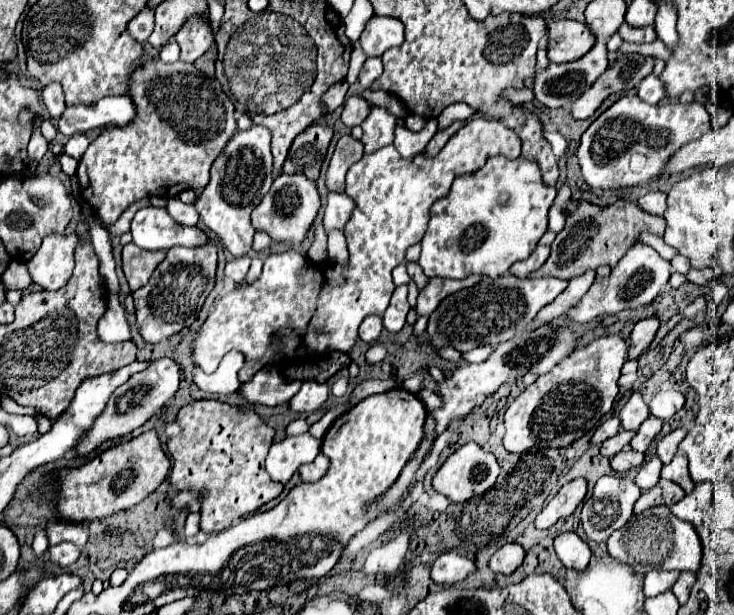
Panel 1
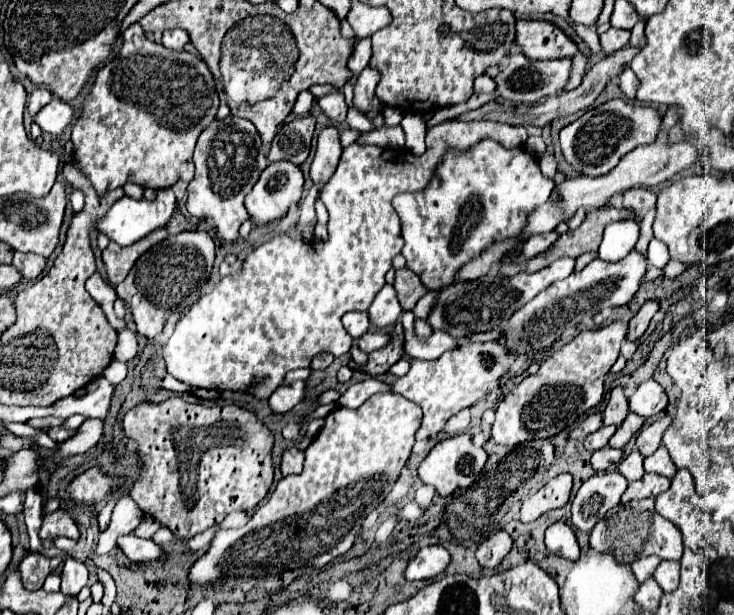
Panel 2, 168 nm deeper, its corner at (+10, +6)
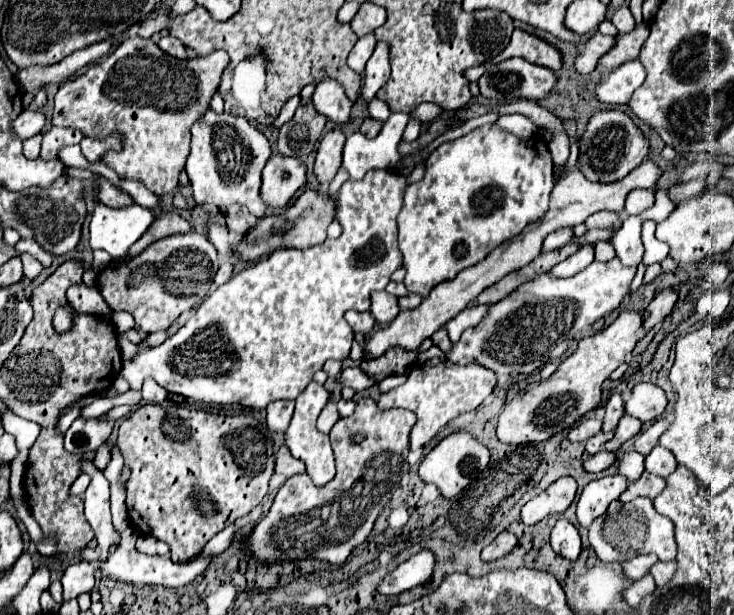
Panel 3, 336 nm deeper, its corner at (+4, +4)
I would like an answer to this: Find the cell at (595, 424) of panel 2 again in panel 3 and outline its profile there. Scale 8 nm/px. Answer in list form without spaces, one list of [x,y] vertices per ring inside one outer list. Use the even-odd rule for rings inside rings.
[[[584,418],[576,428],[570,430],[568,440],[570,440],[570,442],[586,442],[586,440],[592,438],[594,434],[598,434],[600,430],[602,430],[602,420]]]

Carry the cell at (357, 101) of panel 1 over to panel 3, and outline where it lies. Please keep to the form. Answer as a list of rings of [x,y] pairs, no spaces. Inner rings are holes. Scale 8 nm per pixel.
[[[324,80],[324,82],[316,84],[316,92],[314,92],[312,100],[314,100],[314,108],[320,114],[324,114],[328,120],[332,120],[336,124],[348,122],[352,102],[336,80]]]

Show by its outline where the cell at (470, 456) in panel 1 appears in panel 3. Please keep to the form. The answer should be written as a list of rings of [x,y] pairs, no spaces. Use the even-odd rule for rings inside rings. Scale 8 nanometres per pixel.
[[[456,432],[452,436],[446,436],[420,464],[420,478],[424,482],[436,484],[444,498],[452,498],[458,492],[462,492],[470,482],[478,480],[478,476],[486,470],[486,464],[490,460],[490,452],[486,446],[482,446],[474,436],[468,432]]]

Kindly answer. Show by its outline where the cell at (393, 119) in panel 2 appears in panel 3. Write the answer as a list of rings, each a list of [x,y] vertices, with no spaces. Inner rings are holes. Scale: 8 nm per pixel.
[[[392,112],[376,138],[366,138],[364,134],[354,132],[346,140],[342,168],[352,180],[362,180],[372,168],[396,168],[402,160],[398,154],[398,144],[408,118],[410,116],[406,112]]]

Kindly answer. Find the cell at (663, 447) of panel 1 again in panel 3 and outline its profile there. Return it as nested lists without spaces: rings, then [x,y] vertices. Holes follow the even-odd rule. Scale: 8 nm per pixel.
[[[660,418],[656,420],[650,428],[646,428],[644,432],[640,432],[636,436],[636,442],[634,442],[634,450],[640,452],[642,456],[648,456],[652,452],[652,448],[658,444],[658,438],[668,430],[670,422],[666,418]]]

